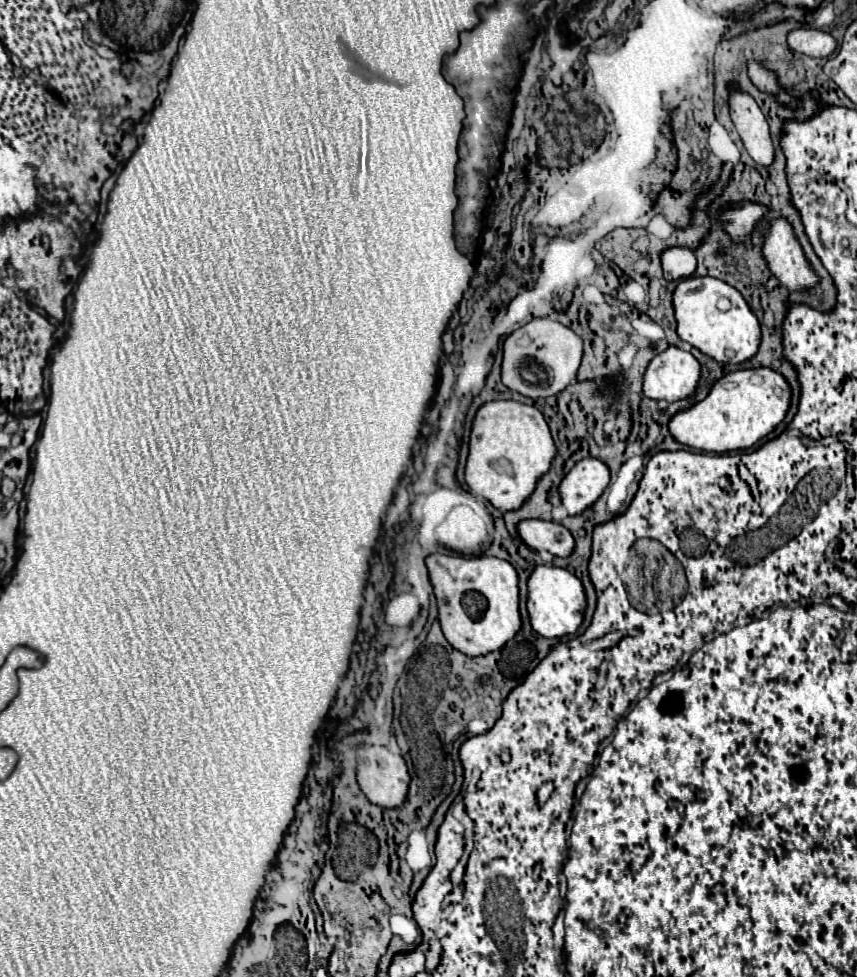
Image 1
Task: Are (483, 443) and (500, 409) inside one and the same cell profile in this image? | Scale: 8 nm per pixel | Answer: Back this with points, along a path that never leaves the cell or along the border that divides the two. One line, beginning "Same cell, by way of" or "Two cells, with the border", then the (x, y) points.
Same cell, by way of (490, 426)

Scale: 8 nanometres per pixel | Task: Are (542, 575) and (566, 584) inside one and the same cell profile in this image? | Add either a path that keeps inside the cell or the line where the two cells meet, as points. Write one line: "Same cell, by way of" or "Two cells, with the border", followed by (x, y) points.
Same cell, by way of (554, 585)

